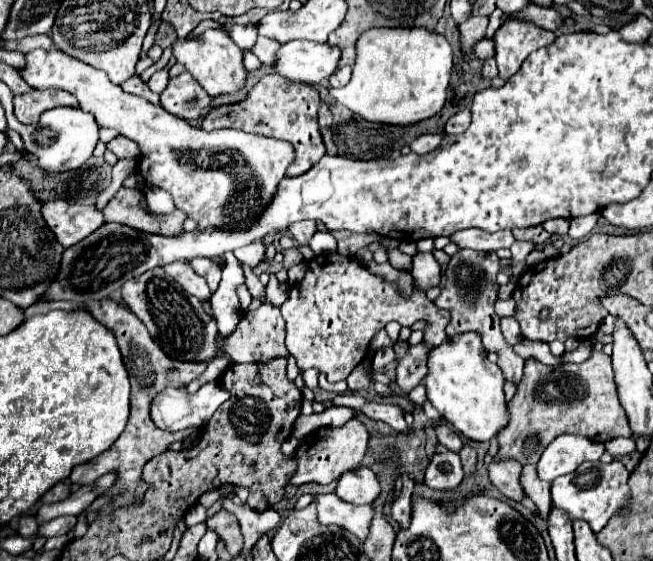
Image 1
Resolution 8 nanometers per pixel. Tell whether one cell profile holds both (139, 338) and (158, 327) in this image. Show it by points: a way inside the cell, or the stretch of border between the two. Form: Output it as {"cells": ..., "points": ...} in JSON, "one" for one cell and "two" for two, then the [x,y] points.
{"cells":"two","points":[[121,302],[145,325],[153,341],[169,357],[173,356],[181,361],[208,361],[213,358]]}

